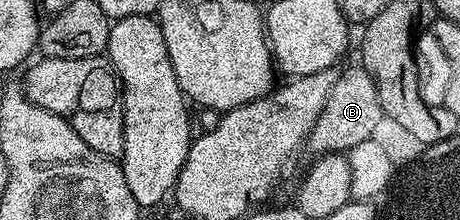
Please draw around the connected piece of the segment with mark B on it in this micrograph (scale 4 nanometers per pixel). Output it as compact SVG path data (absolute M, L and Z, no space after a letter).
M354 64L348 71L342 73L335 84L315 128L309 134L308 149L314 150L314 155L336 154L350 152L363 141L372 139L376 130L383 123L383 111L379 92L375 88L375 80L360 64Z

